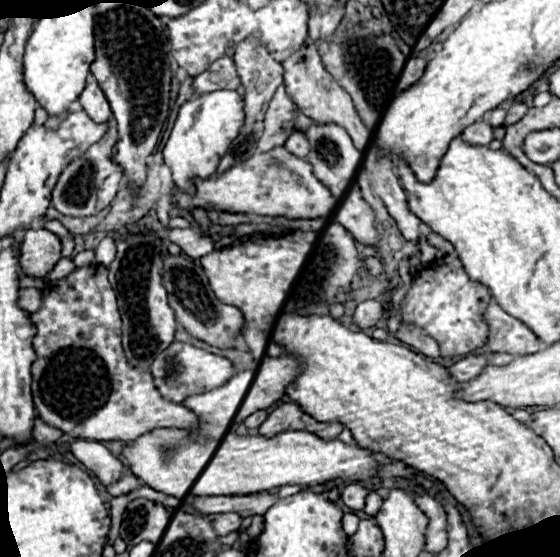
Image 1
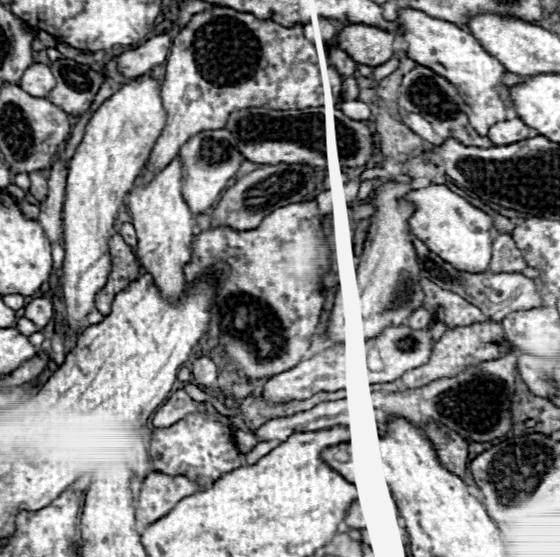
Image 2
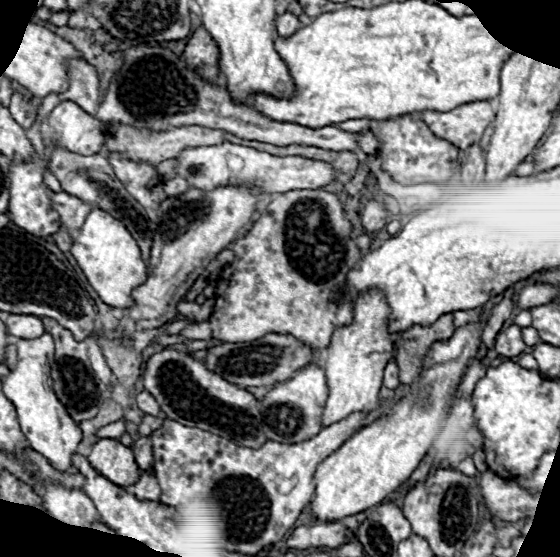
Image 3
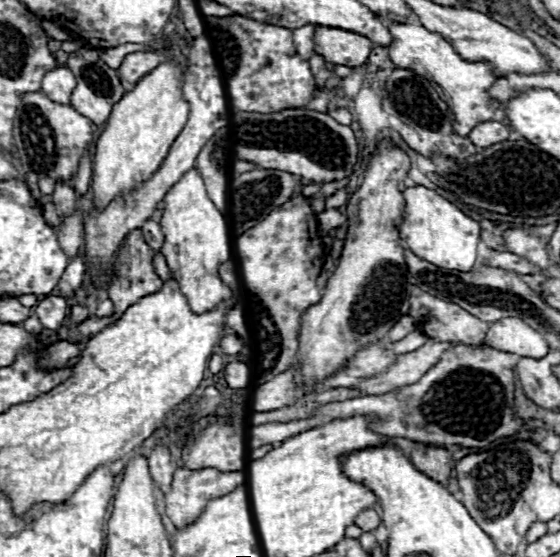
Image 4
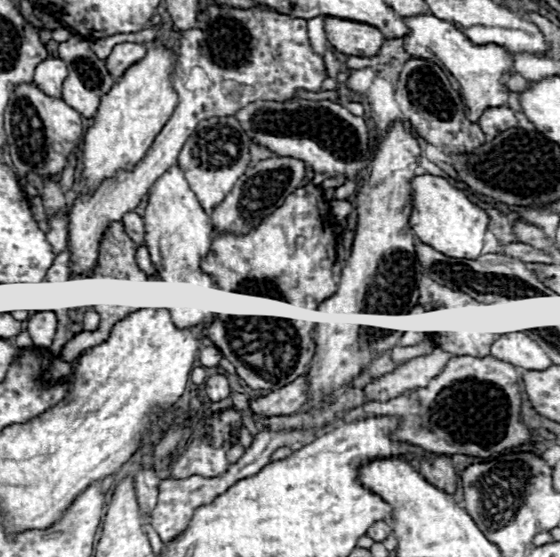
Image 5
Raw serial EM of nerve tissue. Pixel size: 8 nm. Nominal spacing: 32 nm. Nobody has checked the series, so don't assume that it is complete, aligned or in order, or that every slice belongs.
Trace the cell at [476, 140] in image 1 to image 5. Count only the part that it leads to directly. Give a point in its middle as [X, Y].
[380, 531]

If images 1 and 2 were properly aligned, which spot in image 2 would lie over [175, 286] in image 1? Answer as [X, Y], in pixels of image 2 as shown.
[295, 171]

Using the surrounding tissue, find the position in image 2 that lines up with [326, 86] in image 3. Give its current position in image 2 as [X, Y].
[300, 477]

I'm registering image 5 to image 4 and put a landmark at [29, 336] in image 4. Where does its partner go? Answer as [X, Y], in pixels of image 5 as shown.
[22, 353]

